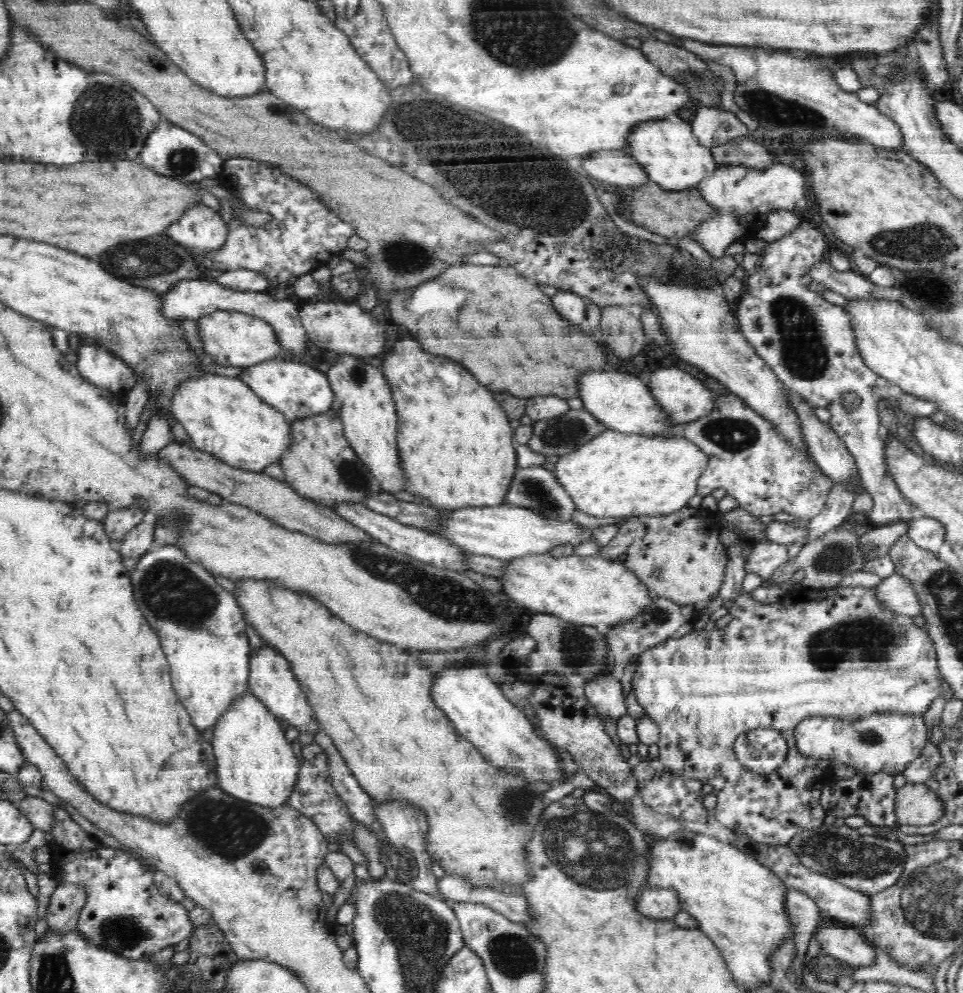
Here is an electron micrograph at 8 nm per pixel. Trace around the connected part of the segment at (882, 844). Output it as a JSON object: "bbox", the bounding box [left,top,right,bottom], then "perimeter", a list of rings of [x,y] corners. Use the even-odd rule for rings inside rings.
{"bbox":[788,824,906,895],"perimeter":[[[822,824],[820,828],[799,832],[788,841],[790,848],[812,871],[840,882],[852,890],[875,895],[892,886],[903,873],[906,853],[904,844],[884,836],[862,835],[848,825]]]}

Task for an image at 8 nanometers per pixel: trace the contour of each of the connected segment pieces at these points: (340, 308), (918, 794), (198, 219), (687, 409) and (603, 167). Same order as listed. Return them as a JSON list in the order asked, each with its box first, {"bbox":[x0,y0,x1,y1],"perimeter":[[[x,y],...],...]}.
[{"bbox":[299,299,384,360],"perimeter":[[[320,299],[304,305],[299,310],[299,317],[308,341],[318,348],[326,348],[337,353],[350,353],[353,357],[373,360],[374,354],[384,352],[384,326],[376,324],[370,311],[360,308],[354,301],[336,301]]]},{"bbox":[895,783,946,826],"perimeter":[[[906,783],[895,794],[897,826],[926,826],[938,822],[946,812],[942,797],[924,783]]]},{"bbox":[168,204,228,264],"perimeter":[[[192,204],[168,228],[168,234],[174,242],[184,247],[200,264],[200,253],[218,249],[228,236],[228,227],[224,220],[206,206]]]},{"bbox":[648,368,714,424],"perimeter":[[[658,368],[656,372],[650,374],[650,380],[648,380],[648,388],[654,393],[659,404],[666,409],[670,419],[676,421],[676,423],[684,424],[690,423],[693,420],[700,419],[703,416],[710,414],[714,411],[714,392],[708,390],[700,380],[696,380],[694,376],[686,374],[684,370],[680,368]]]},{"bbox":[581,151,649,187],"perimeter":[[[620,151],[599,152],[581,161],[587,176],[618,187],[637,187],[649,179],[646,171],[628,154]]]}]

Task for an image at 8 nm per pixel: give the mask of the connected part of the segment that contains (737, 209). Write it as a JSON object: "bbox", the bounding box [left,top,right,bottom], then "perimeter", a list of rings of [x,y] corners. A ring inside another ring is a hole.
{"bbox":[694,164,806,260],"perimeter":[[[773,164],[772,168],[763,171],[742,165],[718,166],[714,174],[704,179],[698,189],[708,203],[720,208],[718,216],[700,224],[700,228],[694,232],[694,239],[715,260],[722,258],[726,248],[730,248],[734,242],[744,243],[745,240],[754,239],[765,227],[766,212],[783,208],[798,213],[796,208],[803,204],[802,198],[806,194],[804,174],[784,164]]]}

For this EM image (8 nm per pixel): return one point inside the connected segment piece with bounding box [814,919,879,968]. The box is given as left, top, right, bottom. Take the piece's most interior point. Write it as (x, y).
(844, 943)

